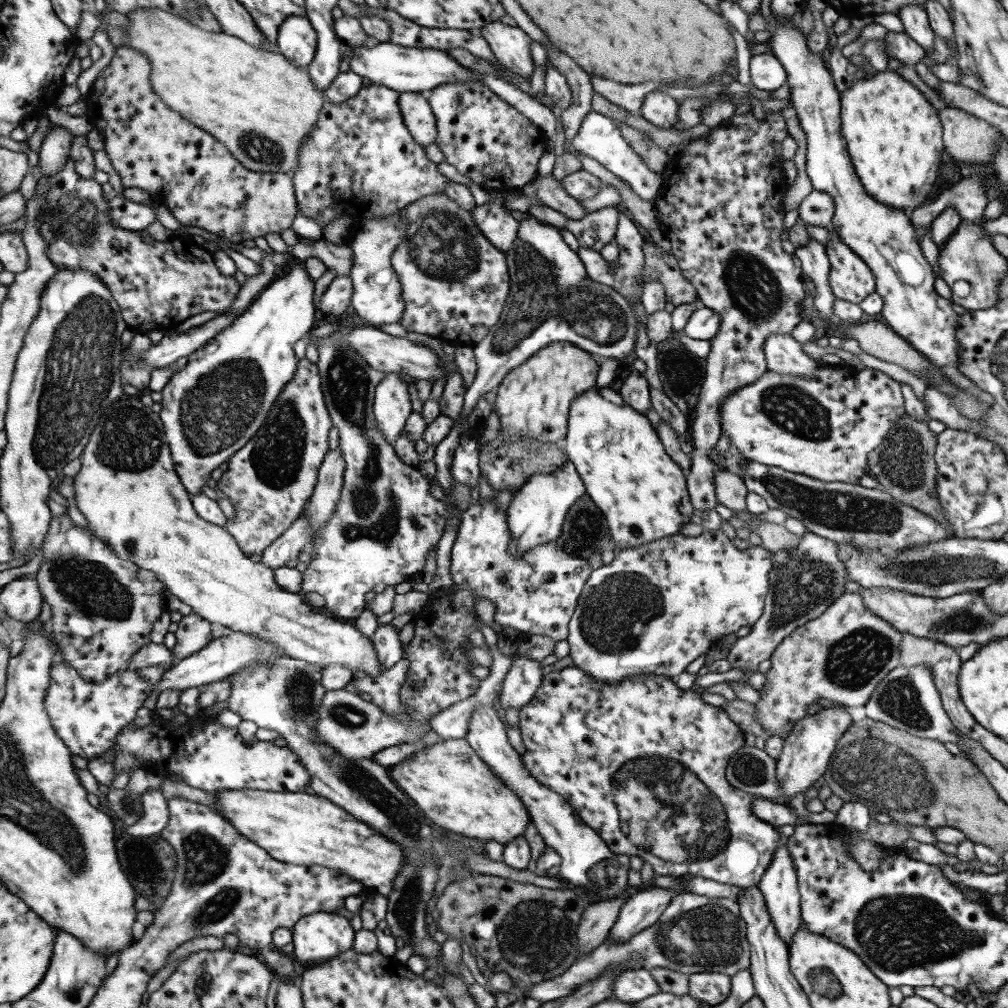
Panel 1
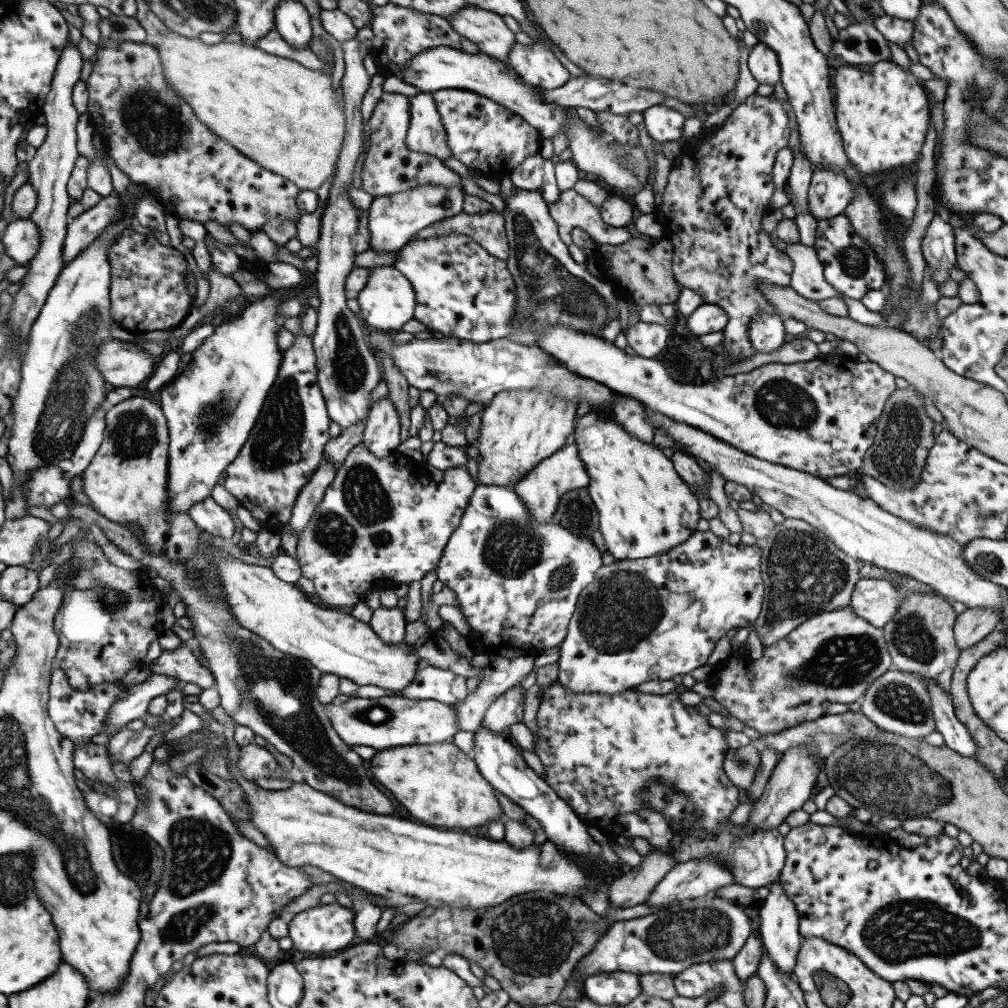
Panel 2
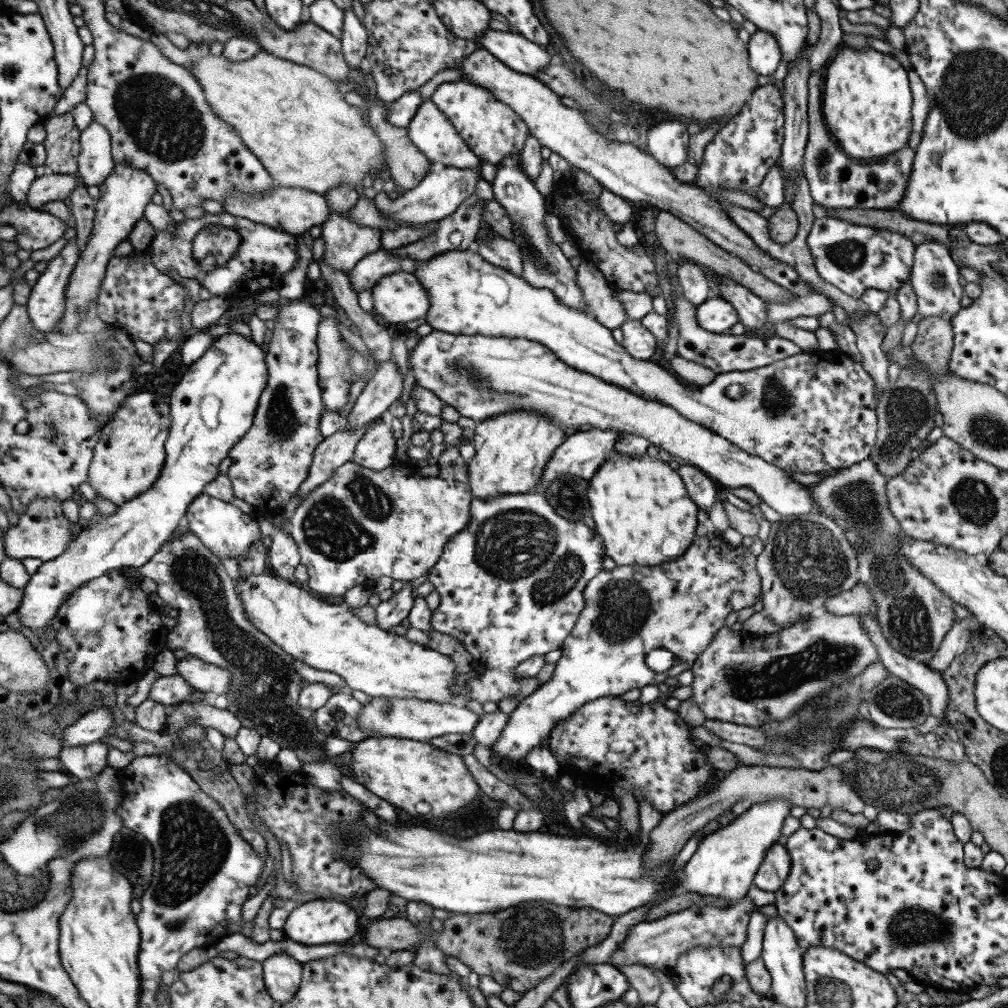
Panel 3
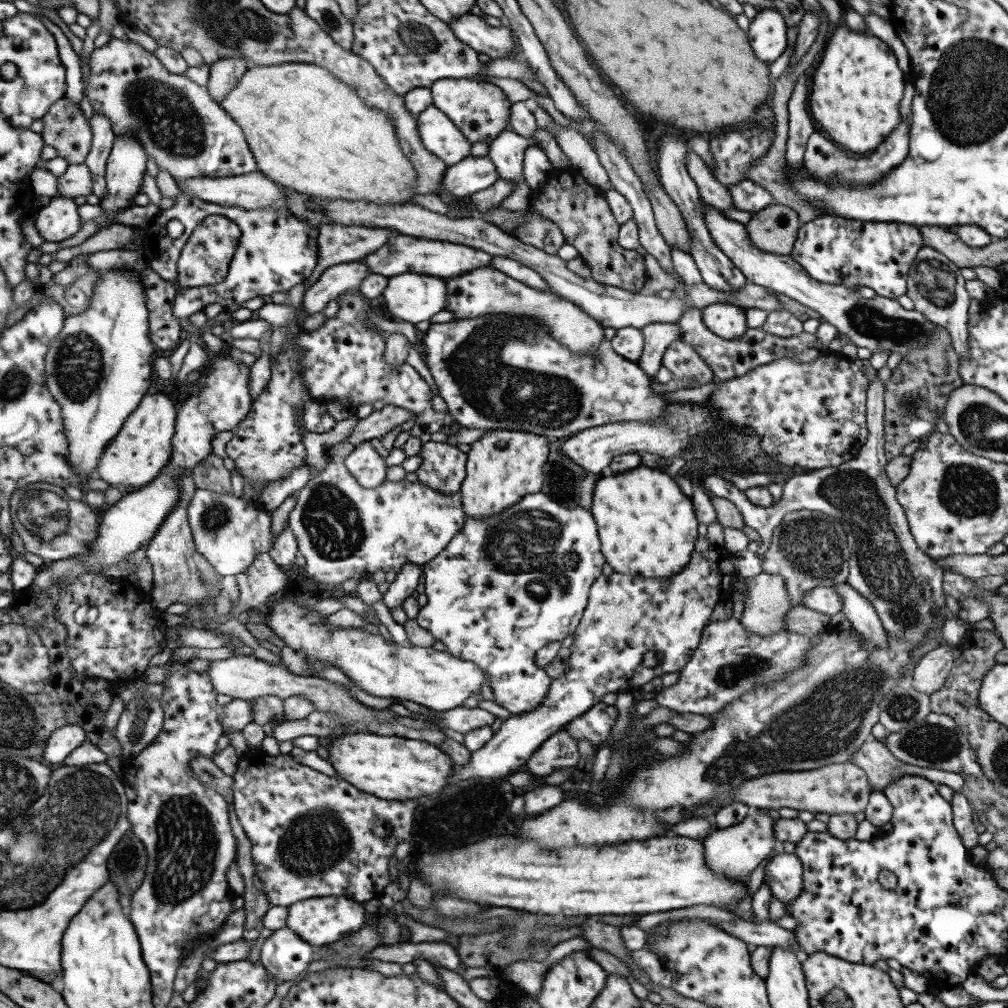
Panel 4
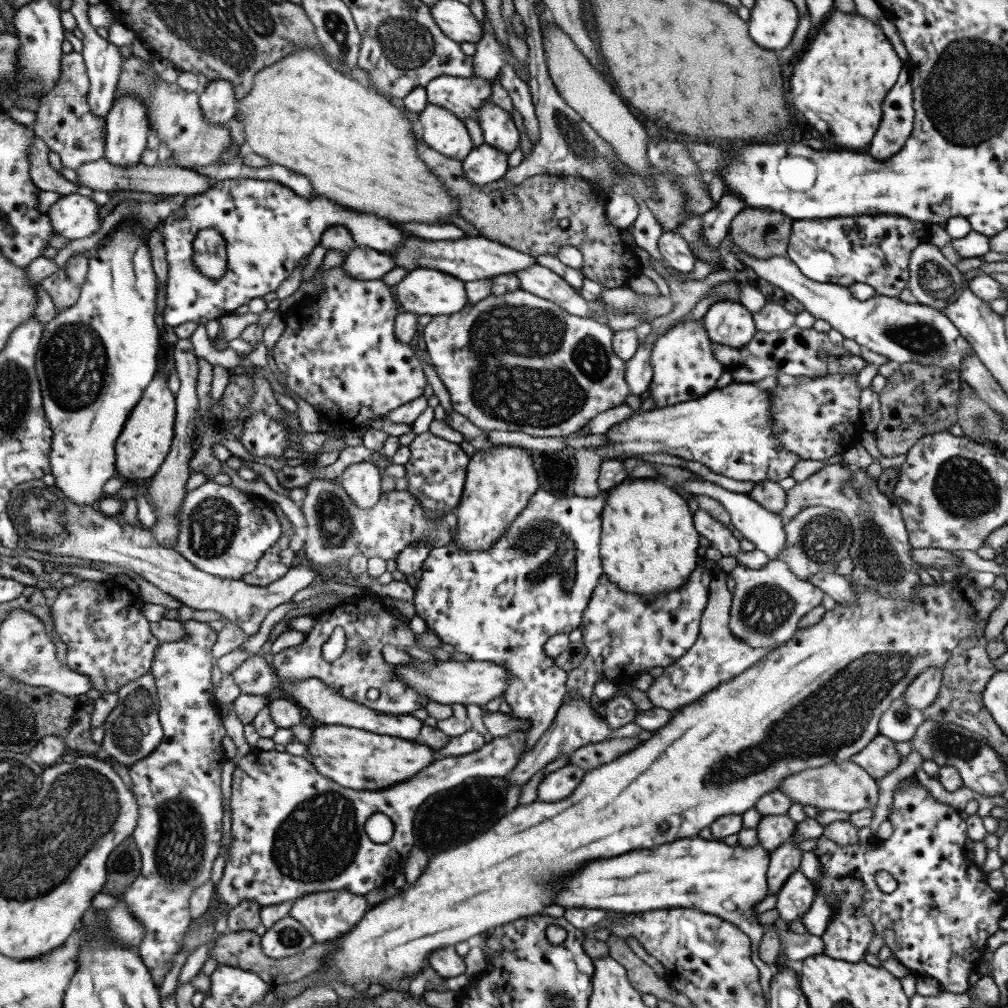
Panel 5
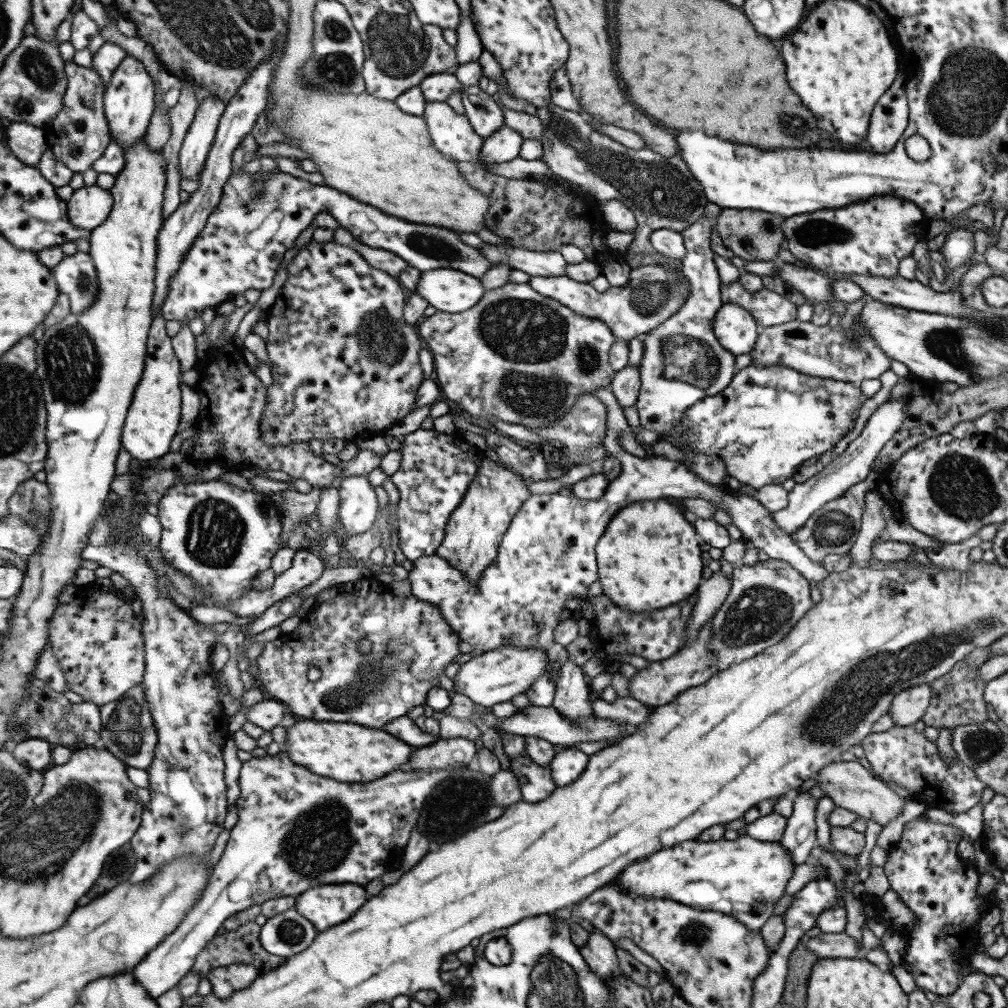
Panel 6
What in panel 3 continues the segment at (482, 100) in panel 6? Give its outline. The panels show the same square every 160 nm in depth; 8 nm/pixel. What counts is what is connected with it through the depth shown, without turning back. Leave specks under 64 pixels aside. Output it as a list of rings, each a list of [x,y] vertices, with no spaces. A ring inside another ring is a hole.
[[[507,155],[496,165],[496,172],[490,182],[491,190],[495,201],[497,201],[508,214],[512,222],[514,236],[512,240],[519,247],[522,256],[522,271],[520,276],[531,288],[550,289],[555,300],[559,304],[583,312],[588,317],[593,317],[593,313],[585,307],[581,291],[575,283],[575,269],[569,265],[568,258],[563,256],[557,244],[553,244],[547,236],[546,228],[542,224],[544,216],[547,214],[545,196],[535,187],[531,179],[522,171],[519,166],[519,155]]]

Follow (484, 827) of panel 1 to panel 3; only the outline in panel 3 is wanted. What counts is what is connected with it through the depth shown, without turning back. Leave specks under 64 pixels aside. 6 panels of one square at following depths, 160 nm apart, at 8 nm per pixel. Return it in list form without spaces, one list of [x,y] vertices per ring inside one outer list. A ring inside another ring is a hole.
[[[393,737],[365,738],[363,742],[356,742],[350,750],[349,770],[353,781],[361,784],[371,794],[383,799],[395,809],[400,809],[409,814],[415,814],[415,804],[425,802],[431,808],[431,816],[447,816],[455,810],[467,808],[467,804],[477,803],[479,794],[482,794],[475,783],[467,766],[463,765],[462,757],[435,748],[429,742],[417,742],[409,739],[396,739]]]

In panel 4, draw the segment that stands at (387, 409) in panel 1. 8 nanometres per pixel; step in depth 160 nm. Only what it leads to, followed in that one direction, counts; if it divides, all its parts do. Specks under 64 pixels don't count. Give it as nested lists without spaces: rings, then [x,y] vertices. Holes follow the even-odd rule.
[[[369,443],[353,446],[341,461],[361,488],[375,488],[384,481],[385,461]]]

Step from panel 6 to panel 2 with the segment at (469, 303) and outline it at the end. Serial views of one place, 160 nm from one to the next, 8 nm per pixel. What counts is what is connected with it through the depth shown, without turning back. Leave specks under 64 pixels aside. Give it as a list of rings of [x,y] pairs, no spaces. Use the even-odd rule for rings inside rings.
[[[376,265],[369,270],[367,283],[355,299],[359,303],[359,314],[357,316],[378,331],[388,333],[400,331],[403,324],[413,317],[413,308],[416,302],[411,284],[393,266]]]

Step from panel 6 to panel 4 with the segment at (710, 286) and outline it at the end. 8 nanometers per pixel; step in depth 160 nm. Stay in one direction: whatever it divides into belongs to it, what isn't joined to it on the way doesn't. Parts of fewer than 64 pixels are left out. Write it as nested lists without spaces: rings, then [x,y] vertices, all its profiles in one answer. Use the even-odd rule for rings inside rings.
[[[743,179],[726,187],[731,196],[732,206],[737,210],[755,212],[772,203],[769,192],[762,186]],[[680,338],[673,339],[671,345],[665,348],[661,367],[671,372],[671,378],[688,382],[686,388],[697,388],[714,380],[711,369],[689,348]]]

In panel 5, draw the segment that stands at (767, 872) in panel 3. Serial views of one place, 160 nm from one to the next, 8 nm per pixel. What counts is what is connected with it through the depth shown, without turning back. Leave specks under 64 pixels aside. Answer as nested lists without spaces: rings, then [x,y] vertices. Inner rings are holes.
[[[801,871],[792,872],[777,892],[775,909],[778,913],[778,925],[789,929],[787,925],[783,926],[783,922],[800,920],[811,907],[815,891],[813,883]]]

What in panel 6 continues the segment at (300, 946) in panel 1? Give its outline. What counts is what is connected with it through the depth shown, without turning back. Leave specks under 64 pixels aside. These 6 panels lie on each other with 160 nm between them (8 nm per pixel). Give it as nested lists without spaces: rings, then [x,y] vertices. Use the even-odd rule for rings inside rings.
[[[353,883],[322,884],[318,887],[308,888],[295,897],[294,910],[297,914],[307,919],[317,932],[335,926],[343,920],[347,920],[361,904],[365,902],[365,889],[363,886]]]

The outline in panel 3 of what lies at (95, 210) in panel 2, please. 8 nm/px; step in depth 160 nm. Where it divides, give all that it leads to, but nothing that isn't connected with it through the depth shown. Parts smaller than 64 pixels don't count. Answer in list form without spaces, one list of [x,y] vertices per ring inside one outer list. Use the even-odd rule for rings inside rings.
[[[77,237],[67,240],[67,244],[48,261],[46,267],[40,272],[37,282],[31,288],[31,294],[27,302],[25,302],[27,317],[29,323],[33,325],[33,329],[37,329],[37,333],[47,335],[53,333],[58,327],[59,320],[63,317],[63,300],[65,300],[66,288],[69,286],[70,275],[73,274],[74,264],[78,262],[79,252]]]

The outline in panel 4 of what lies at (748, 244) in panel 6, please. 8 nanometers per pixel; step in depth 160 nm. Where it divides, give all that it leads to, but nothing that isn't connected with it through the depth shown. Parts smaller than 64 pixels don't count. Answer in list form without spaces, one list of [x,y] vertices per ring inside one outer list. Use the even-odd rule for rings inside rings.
[[[769,204],[755,211],[743,225],[755,248],[771,254],[789,255],[800,223],[792,208]]]

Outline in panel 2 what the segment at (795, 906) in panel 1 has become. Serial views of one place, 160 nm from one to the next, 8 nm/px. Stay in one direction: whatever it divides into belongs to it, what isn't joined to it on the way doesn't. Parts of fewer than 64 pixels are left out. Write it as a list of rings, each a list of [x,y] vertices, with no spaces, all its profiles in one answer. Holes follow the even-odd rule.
[[[778,880],[769,884],[767,897],[757,906],[756,914],[758,915],[758,934],[760,934],[762,946],[766,949],[766,955],[780,972],[795,979],[792,968],[803,938],[798,933],[798,916],[795,906],[787,899],[787,894],[783,893],[782,885],[778,883]]]

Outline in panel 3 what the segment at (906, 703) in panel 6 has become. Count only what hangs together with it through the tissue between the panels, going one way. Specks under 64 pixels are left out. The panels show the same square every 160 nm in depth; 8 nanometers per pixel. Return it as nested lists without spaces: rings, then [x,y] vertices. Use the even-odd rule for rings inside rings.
[[[973,616],[959,618],[952,623],[952,627],[939,643],[932,659],[926,665],[940,674],[949,666],[955,656],[964,651],[965,644],[971,638],[973,632],[979,628],[979,624]]]

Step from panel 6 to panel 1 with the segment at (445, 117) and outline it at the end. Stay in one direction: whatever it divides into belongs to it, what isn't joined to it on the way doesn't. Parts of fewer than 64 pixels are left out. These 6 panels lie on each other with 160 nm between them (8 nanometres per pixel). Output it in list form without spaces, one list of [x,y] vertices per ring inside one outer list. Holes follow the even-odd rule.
[[[402,92],[397,104],[403,119],[403,124],[411,138],[419,146],[427,146],[436,137],[435,117],[427,102],[426,95],[416,92]]]

